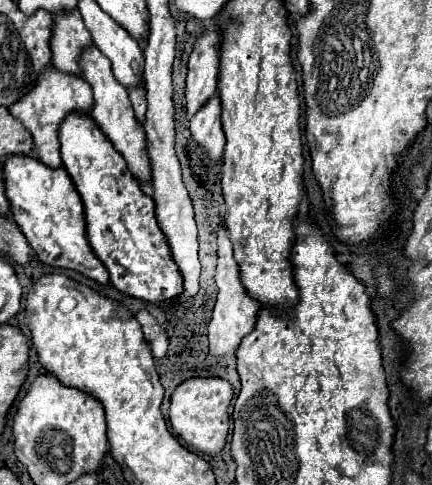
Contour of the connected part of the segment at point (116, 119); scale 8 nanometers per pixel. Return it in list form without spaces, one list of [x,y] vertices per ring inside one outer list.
[[[89,46],[79,60],[79,66],[83,70],[83,78],[91,84],[93,94],[95,94],[95,106],[93,106],[93,120],[95,124],[101,128],[101,132],[111,140],[113,148],[125,158],[127,168],[131,170],[131,174],[139,180],[149,180],[151,178],[151,164],[149,164],[149,156],[147,156],[147,140],[145,140],[145,130],[141,128],[141,122],[135,118],[131,100],[129,100],[129,92],[125,86],[121,86],[113,72],[111,72],[111,62],[95,48]]]

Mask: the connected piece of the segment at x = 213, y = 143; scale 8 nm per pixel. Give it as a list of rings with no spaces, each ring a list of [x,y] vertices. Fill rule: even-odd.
[[[215,94],[203,104],[197,116],[191,118],[191,136],[213,160],[221,160],[225,148],[225,134],[221,126],[221,98]]]

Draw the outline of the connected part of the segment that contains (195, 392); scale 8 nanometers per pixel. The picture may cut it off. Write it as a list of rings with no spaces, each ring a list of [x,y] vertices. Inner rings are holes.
[[[193,378],[177,386],[171,396],[171,408],[169,408],[169,422],[175,436],[179,436],[183,442],[187,442],[199,452],[217,456],[225,448],[229,434],[231,398],[233,398],[233,388],[227,380],[221,378]]]

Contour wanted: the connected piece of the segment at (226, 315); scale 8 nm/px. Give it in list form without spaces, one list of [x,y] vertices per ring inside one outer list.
[[[219,228],[217,244],[219,244],[219,262],[217,262],[215,282],[217,282],[219,292],[217,292],[217,302],[215,302],[215,308],[213,308],[211,322],[209,322],[207,338],[209,338],[209,354],[213,354],[213,356],[229,356],[229,354],[235,354],[239,344],[241,344],[241,340],[249,332],[253,332],[261,304],[257,304],[257,300],[249,298],[245,288],[241,286],[239,268],[237,268],[237,262],[233,260],[233,248],[231,248],[231,242],[227,238],[227,228]]]

